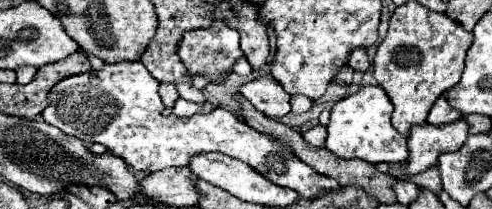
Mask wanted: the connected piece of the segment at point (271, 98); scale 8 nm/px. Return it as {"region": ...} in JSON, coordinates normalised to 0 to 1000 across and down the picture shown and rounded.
{"region":[[[528,368],[492,407],[492,455],[516,502],[520,531],[545,560],[573,560],[589,531],[589,455],[553,368]]]}

